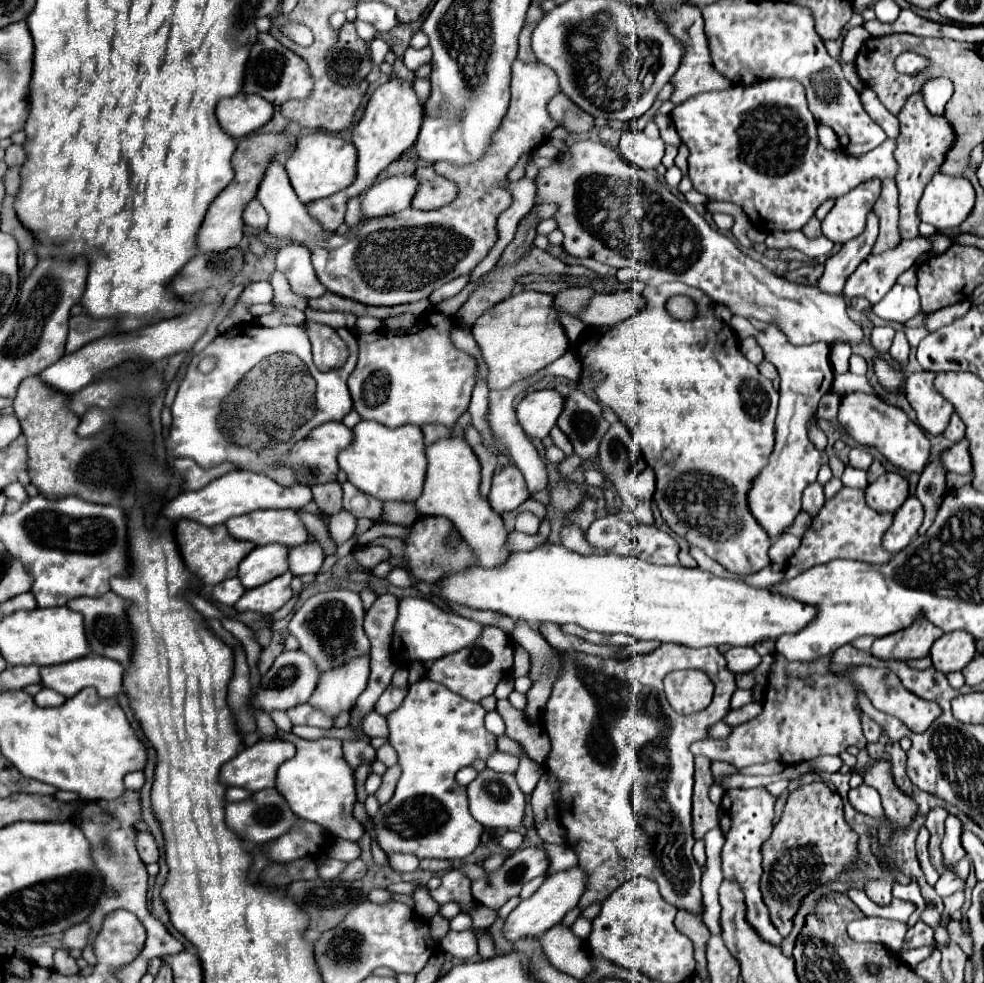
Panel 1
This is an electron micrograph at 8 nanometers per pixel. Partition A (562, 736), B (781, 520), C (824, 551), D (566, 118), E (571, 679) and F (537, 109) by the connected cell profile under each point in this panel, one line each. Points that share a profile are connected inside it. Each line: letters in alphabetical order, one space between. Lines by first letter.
A E
B
C
D
F

